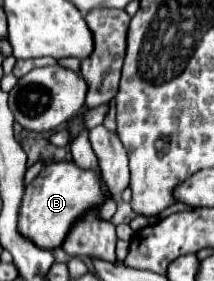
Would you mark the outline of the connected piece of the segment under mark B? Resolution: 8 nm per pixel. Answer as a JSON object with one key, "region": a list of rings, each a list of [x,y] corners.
{"region":[[[51,161],[51,165],[43,167],[41,175],[37,175],[25,189],[21,211],[19,211],[19,229],[25,237],[29,237],[41,249],[61,247],[69,229],[89,211],[101,209],[107,201],[103,193],[103,183],[93,169],[81,169],[75,161]]]}

